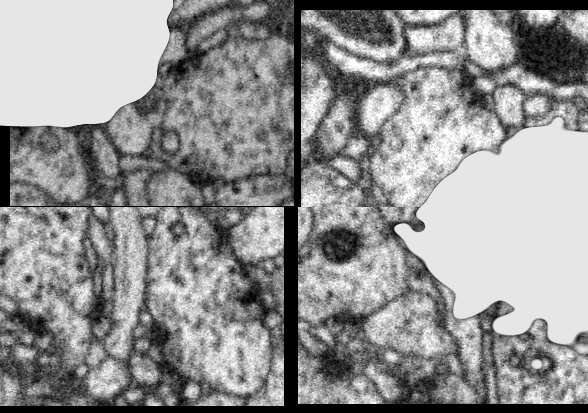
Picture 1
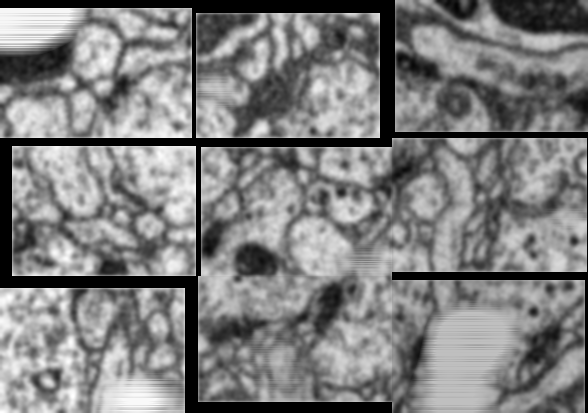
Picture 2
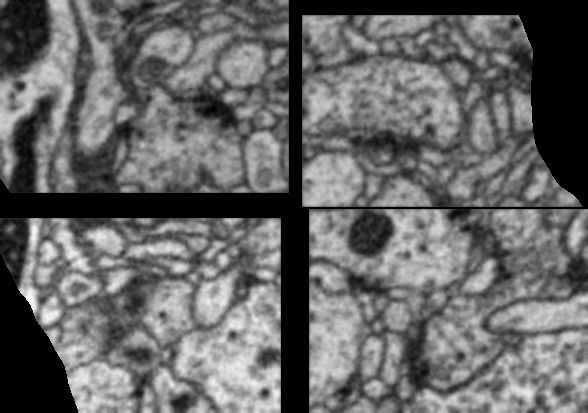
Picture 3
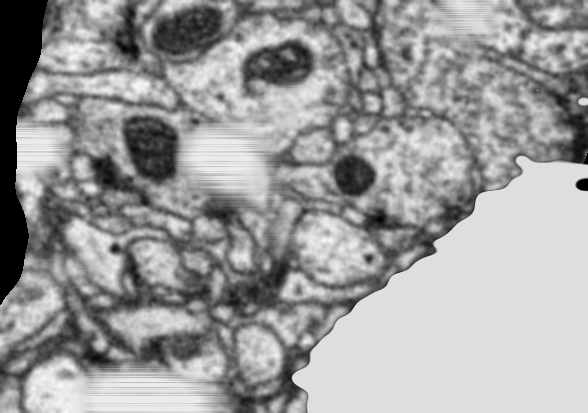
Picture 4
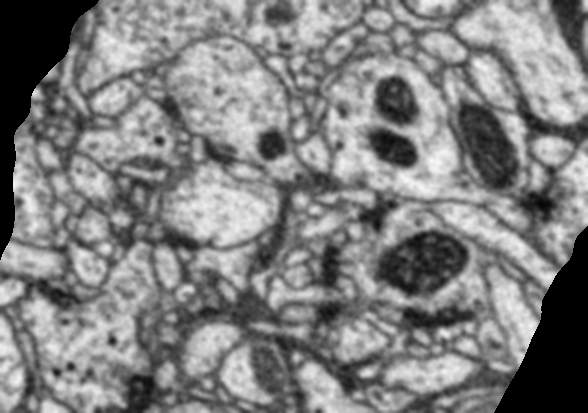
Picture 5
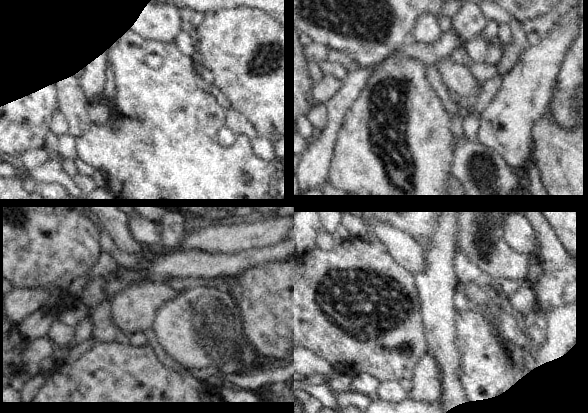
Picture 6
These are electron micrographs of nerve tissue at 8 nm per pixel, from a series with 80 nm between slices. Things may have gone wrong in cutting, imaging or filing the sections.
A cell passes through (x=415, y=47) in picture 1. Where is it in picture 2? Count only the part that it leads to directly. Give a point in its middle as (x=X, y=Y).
(x=134, y=28)

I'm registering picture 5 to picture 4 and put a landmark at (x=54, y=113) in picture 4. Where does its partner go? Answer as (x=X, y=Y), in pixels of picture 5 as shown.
(x=533, y=302)

